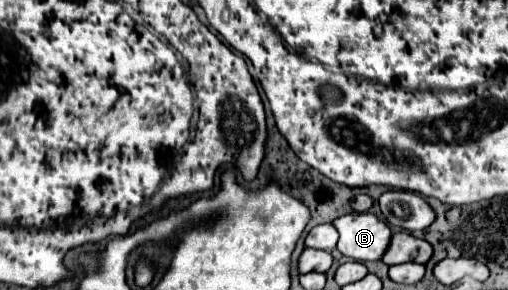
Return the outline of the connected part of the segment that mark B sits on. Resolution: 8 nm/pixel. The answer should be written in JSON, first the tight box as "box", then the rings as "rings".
{"box":[333,212,391,262],"rings":[[[371,212],[347,214],[333,222],[339,230],[337,248],[357,262],[381,260],[391,242],[391,228]]]}

